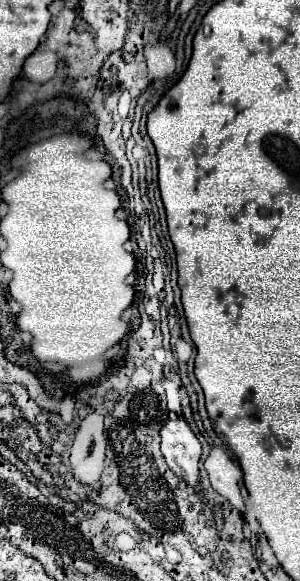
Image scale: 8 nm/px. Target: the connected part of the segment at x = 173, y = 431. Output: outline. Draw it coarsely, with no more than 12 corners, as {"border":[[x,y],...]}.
{"border":[[187,419],[163,421],[161,453],[175,475],[203,497],[201,443]]}

